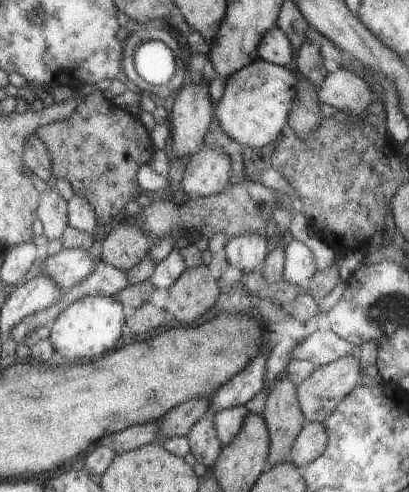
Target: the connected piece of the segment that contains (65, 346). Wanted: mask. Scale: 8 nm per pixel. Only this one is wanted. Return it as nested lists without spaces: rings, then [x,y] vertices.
[[[87,296],[78,299],[75,303],[68,305],[60,313],[50,326],[48,338],[34,343],[30,347],[32,359],[46,363],[52,355],[54,349],[64,357],[64,359],[92,359],[100,357],[106,351],[114,349],[118,339],[126,334],[126,315],[123,306],[114,296]]]

